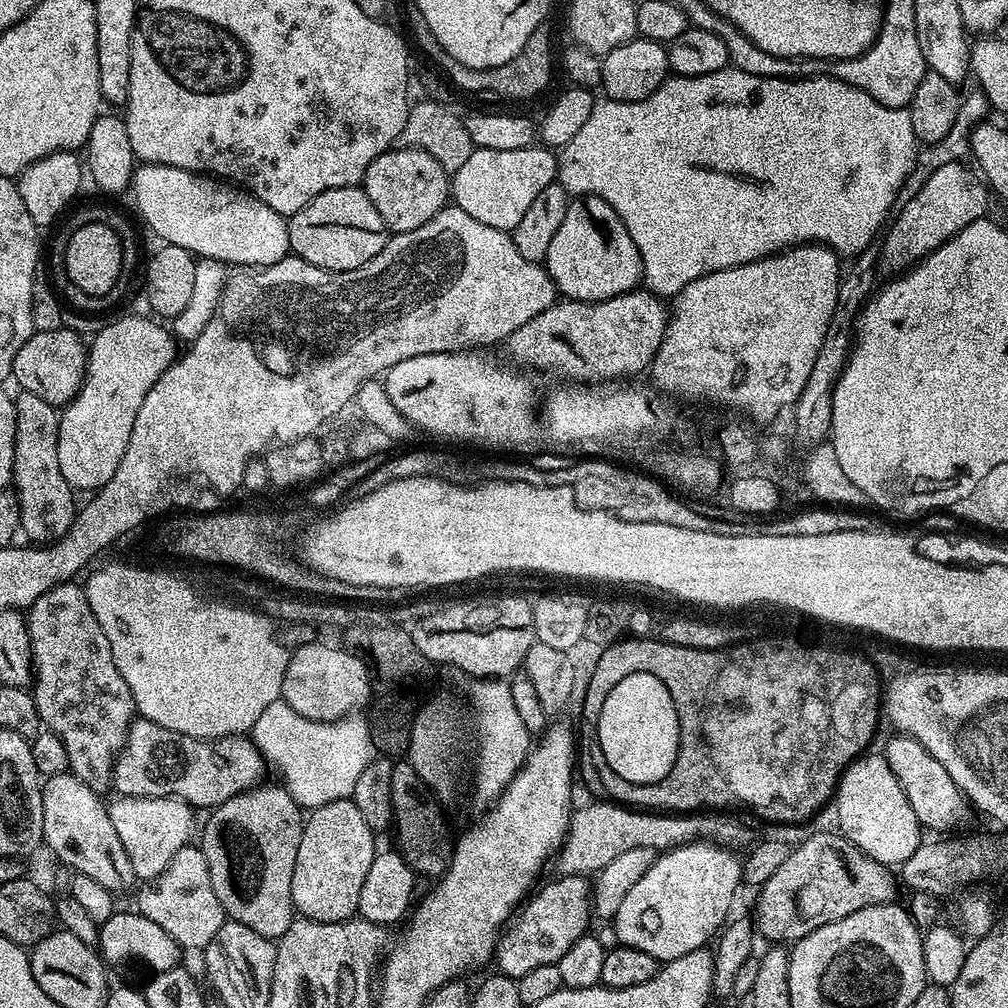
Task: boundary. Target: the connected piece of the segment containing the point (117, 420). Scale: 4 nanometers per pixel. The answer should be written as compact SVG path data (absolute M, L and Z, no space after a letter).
M124 316L113 324L108 324L87 349L88 365L84 367L84 381L80 384L78 394L71 402L63 405L60 417L60 437L58 438L58 466L62 469L62 478L73 490L92 488L98 490L118 470L126 442L130 442L130 430L134 430L134 418L138 418L138 406L150 394L150 386L158 382L172 361L177 359L176 344L178 340L167 327L164 328L155 319L147 320L144 316Z

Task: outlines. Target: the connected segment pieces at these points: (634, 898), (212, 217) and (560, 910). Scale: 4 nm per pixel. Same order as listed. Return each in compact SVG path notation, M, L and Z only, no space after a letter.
M693 842L657 855L650 870L638 878L636 885L630 889L630 894L626 894L618 906L614 925L621 945L634 950L646 950L646 954L658 962L682 958L682 954L690 954L705 947L709 943L707 940L711 941L725 927L732 899L735 898L736 891L742 888L742 860L732 852L735 851L715 842Z
M141 163L135 169L130 192L136 195L136 208L148 228L164 244L182 246L182 250L205 260L218 260L231 266L263 266L273 264L289 255L288 220L279 216L266 202L251 192L208 174L187 172L165 164Z
M583 875L555 879L544 889L541 887L531 897L530 904L525 903L519 909L518 915L499 937L494 960L500 963L499 971L503 975L519 978L543 964L559 964L562 954L566 954L566 950L570 950L570 946L589 931L588 923L594 920L593 885L589 881L587 884Z

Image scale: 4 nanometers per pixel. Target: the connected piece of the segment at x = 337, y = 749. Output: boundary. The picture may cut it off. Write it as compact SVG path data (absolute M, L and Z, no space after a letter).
M281 698L270 702L270 706L266 706L262 714L258 714L258 722L254 722L250 739L264 755L265 761L271 767L273 764L284 775L283 787L288 789L301 809L311 810L326 806L330 802L349 799L354 790L354 782L358 782L362 770L366 770L366 766L374 759L372 729L369 721L365 717L363 720L362 717L360 714L349 714L343 720L330 724L314 722L310 718L302 718L298 710L294 710Z

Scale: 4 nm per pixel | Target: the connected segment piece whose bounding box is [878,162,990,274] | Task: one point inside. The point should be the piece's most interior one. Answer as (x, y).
(953, 197)

